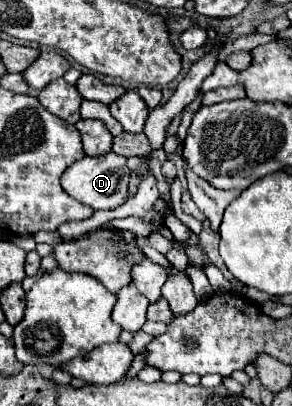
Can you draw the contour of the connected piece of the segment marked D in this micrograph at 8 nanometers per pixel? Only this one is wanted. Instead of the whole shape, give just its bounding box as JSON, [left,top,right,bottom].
[61,152,129,210]

